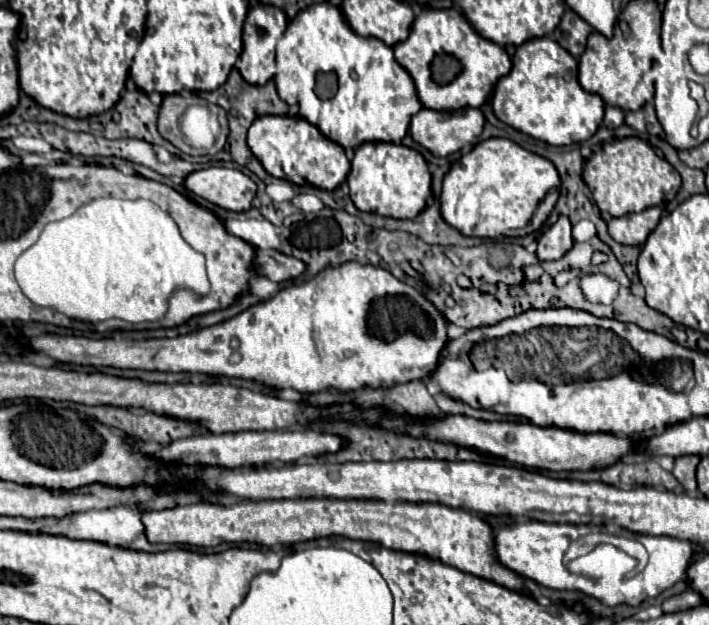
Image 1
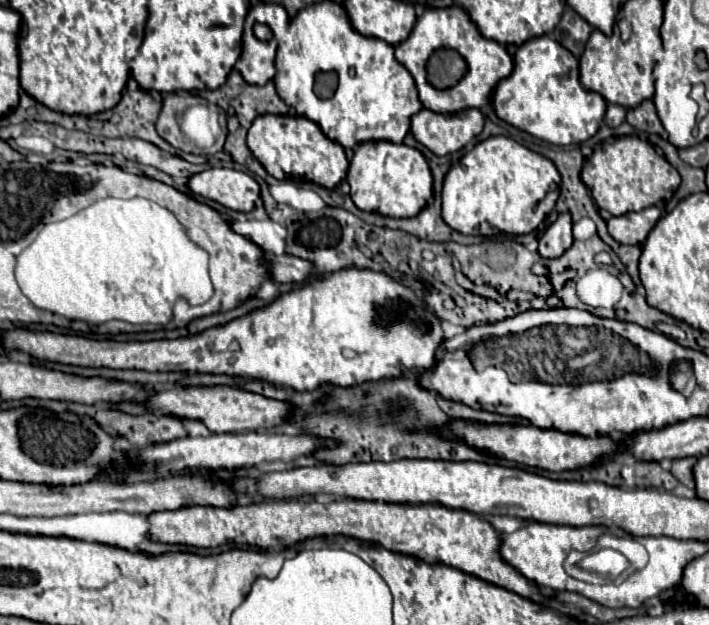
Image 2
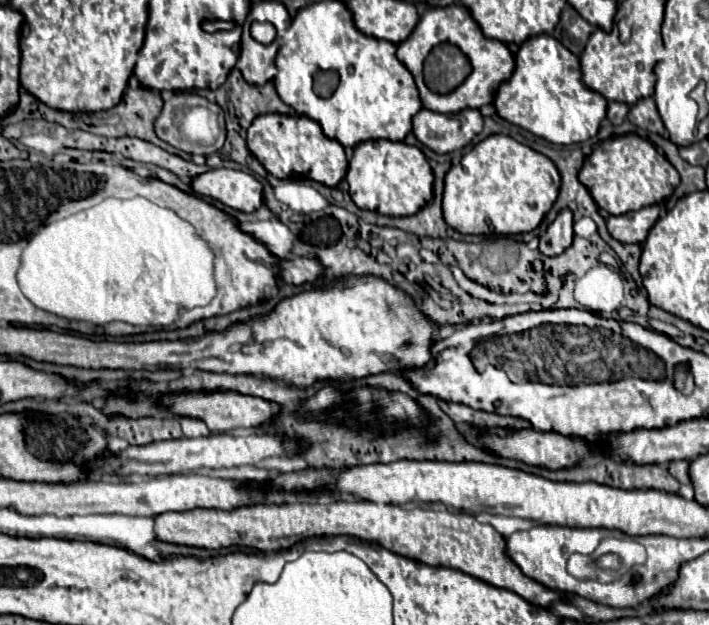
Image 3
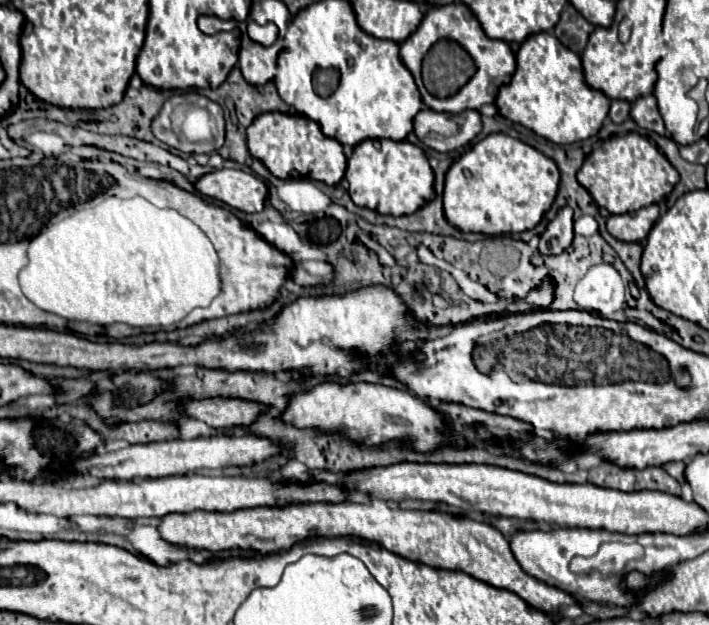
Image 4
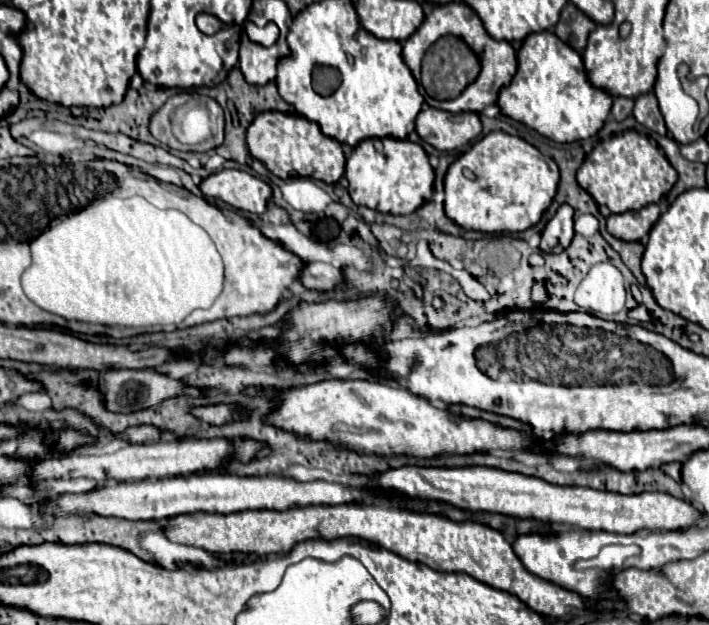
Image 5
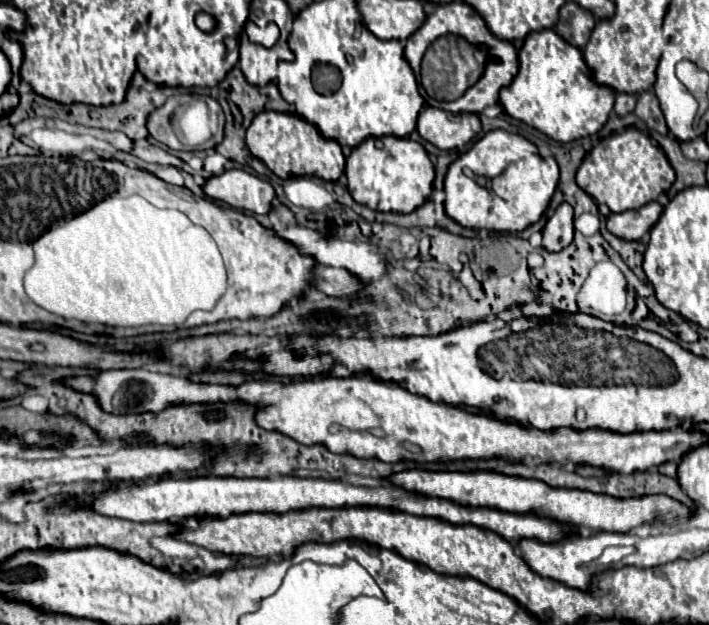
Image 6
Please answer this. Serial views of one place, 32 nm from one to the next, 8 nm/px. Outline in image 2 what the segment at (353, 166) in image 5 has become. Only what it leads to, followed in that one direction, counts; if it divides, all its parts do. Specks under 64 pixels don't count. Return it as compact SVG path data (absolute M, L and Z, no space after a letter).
M388 140L362 142L354 150L346 176L352 202L366 212L378 212L392 218L416 216L432 200L432 172L418 148L394 144Z

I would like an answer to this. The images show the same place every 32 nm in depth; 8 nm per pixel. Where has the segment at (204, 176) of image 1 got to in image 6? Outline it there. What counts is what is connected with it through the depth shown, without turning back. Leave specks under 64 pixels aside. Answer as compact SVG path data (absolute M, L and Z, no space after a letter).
M226 170L220 176L212 176L202 190L214 200L222 200L236 210L254 214L268 214L276 196L270 182L244 170Z

